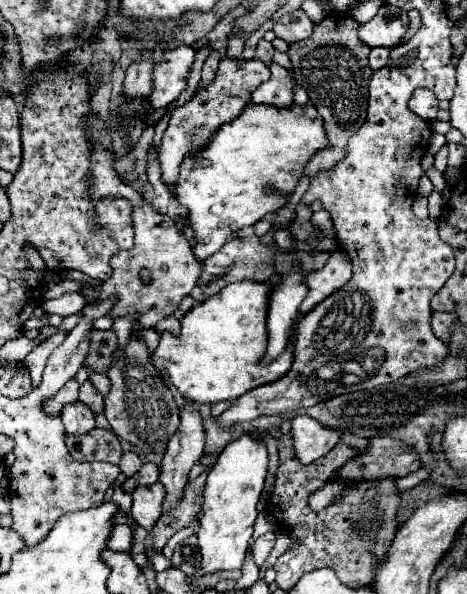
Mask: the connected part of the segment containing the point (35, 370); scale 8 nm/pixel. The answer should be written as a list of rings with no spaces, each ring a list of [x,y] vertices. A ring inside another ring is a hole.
[[[58,330],[56,334],[52,334],[50,338],[48,338],[40,346],[37,346],[25,358],[23,364],[30,372],[33,388],[40,384],[46,361],[54,349],[63,342],[64,338],[66,338],[66,334],[68,334],[66,330]]]

